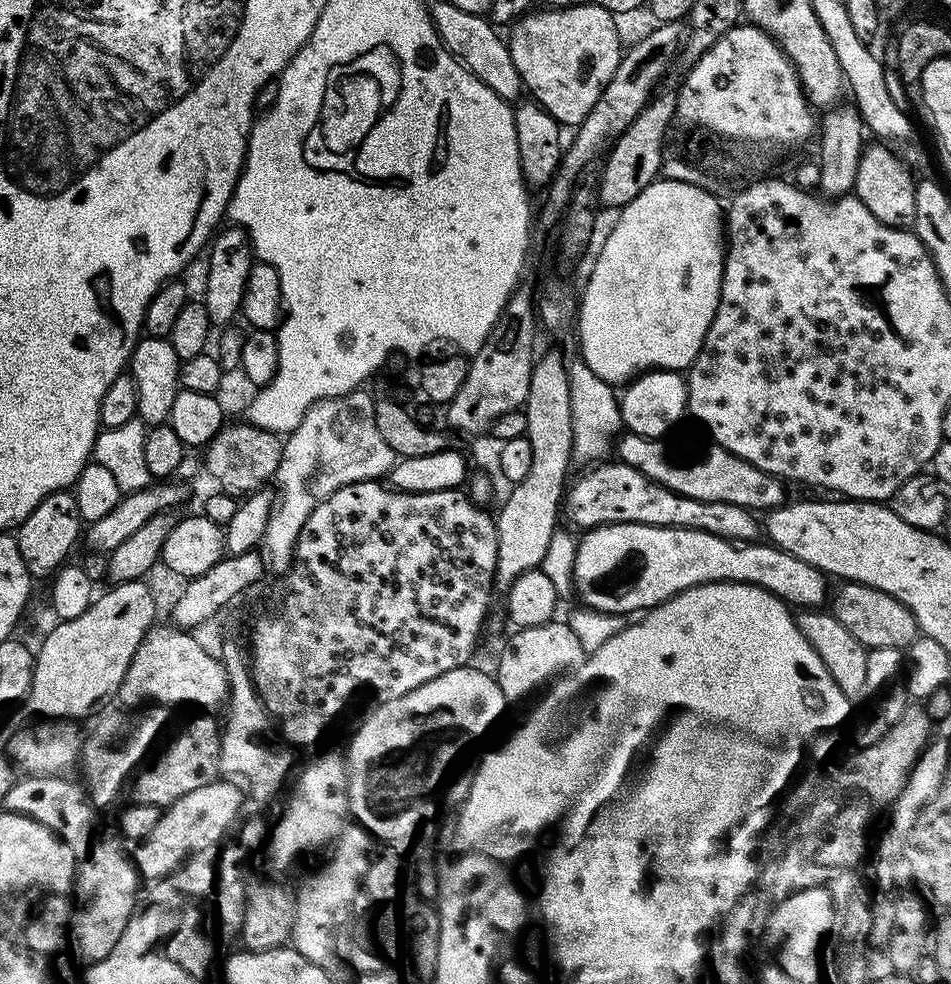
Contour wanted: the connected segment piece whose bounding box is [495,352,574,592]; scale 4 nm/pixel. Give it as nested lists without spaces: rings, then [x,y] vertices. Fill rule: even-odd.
[[[558,352],[543,354],[533,363],[530,390],[527,402],[523,408],[526,416],[525,436],[530,442],[533,451],[533,461],[530,462],[529,473],[522,482],[513,485],[512,492],[507,500],[501,503],[500,514],[496,516],[496,529],[498,530],[498,562],[496,563],[495,587],[499,591],[507,591],[522,573],[532,568],[539,567],[545,557],[550,538],[557,529],[557,518],[560,518],[563,498],[568,484],[568,468],[573,461],[573,397],[569,394],[569,376],[567,363],[564,364],[563,356]]]

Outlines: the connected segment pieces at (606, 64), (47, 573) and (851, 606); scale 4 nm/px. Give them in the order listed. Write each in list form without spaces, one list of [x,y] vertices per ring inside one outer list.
[[[595,2],[575,4],[567,8],[545,7],[544,12],[529,11],[511,25],[512,33],[506,36],[510,58],[514,58],[514,66],[531,99],[542,105],[561,126],[579,126],[588,117],[598,98],[602,98],[602,90],[606,90],[610,78],[614,78],[622,55],[617,17]]]
[[[71,491],[55,492],[42,498],[42,502],[38,502],[34,510],[30,510],[30,514],[14,532],[18,551],[22,554],[22,562],[26,562],[26,570],[29,574],[34,578],[40,578],[40,576],[48,578],[64,567],[71,557],[68,555],[71,554],[76,539],[80,536],[80,528],[82,529],[82,521],[78,514],[76,497]]]
[[[852,581],[841,583],[830,600],[831,615],[834,615],[853,634],[865,648],[871,649],[909,649],[919,637],[917,620],[905,604],[898,602],[890,594],[865,584]]]

